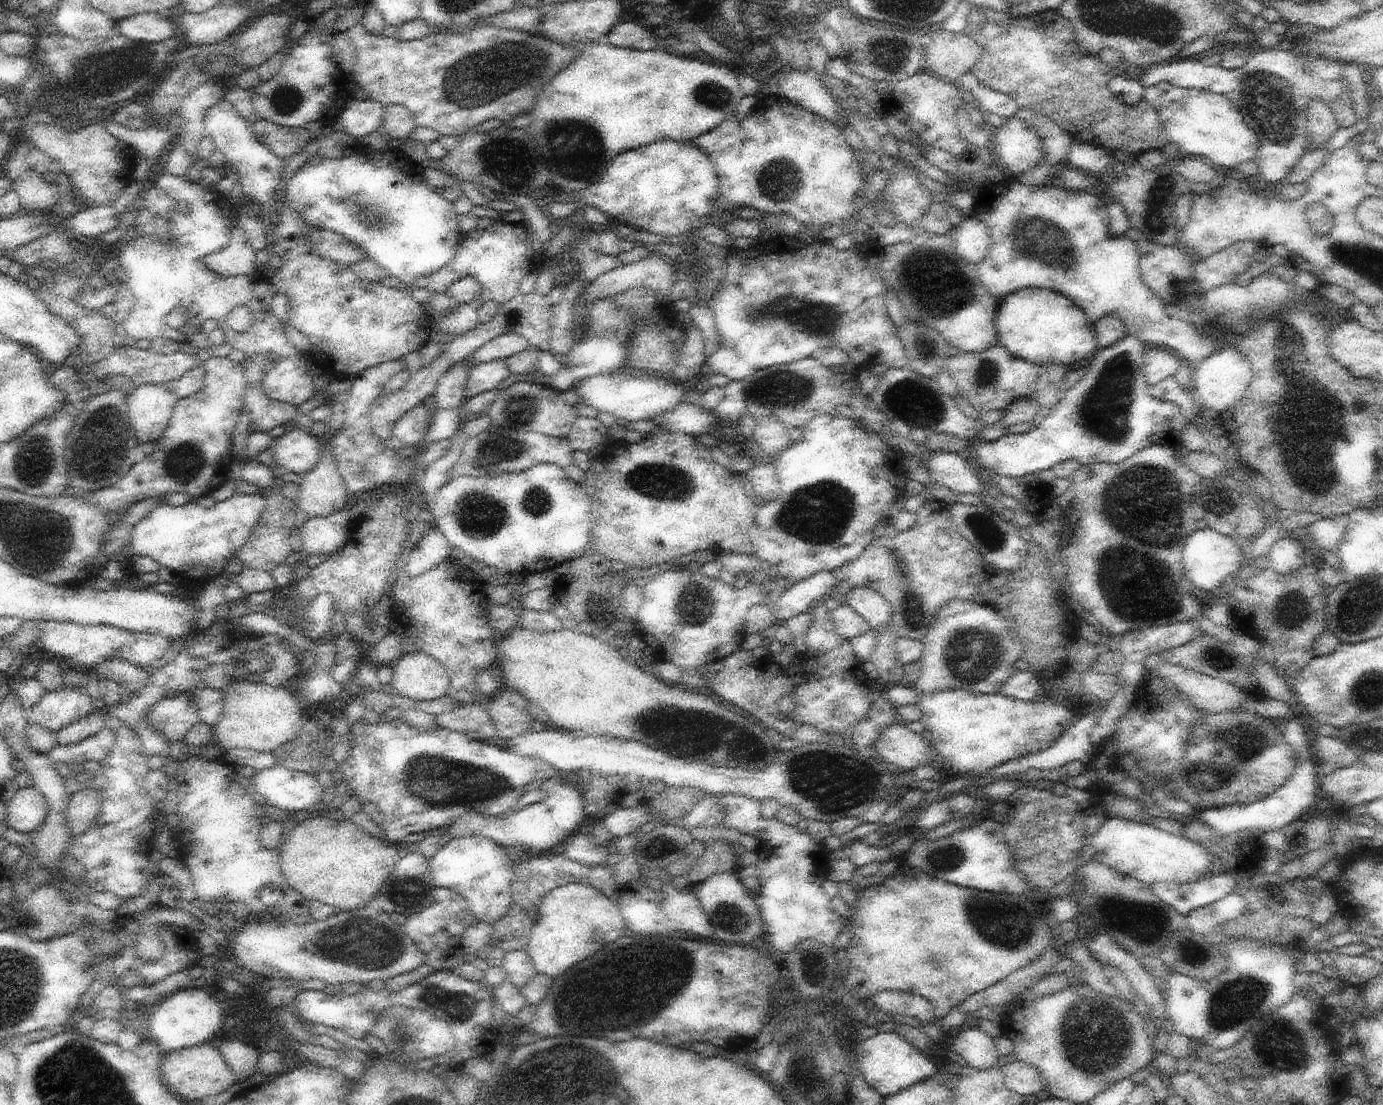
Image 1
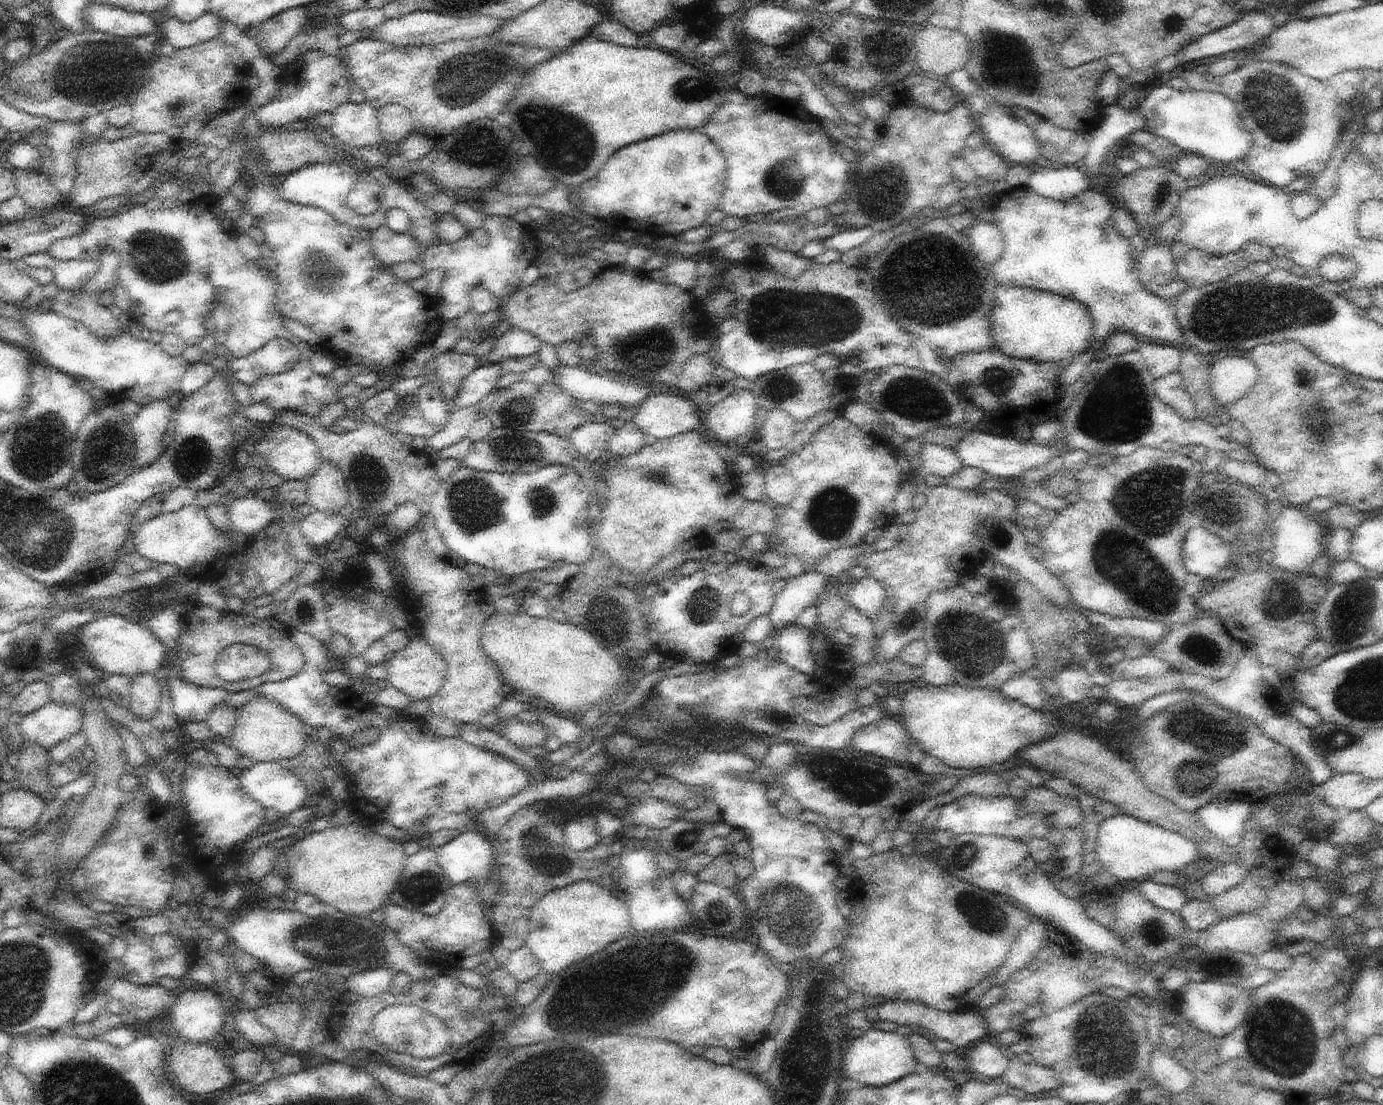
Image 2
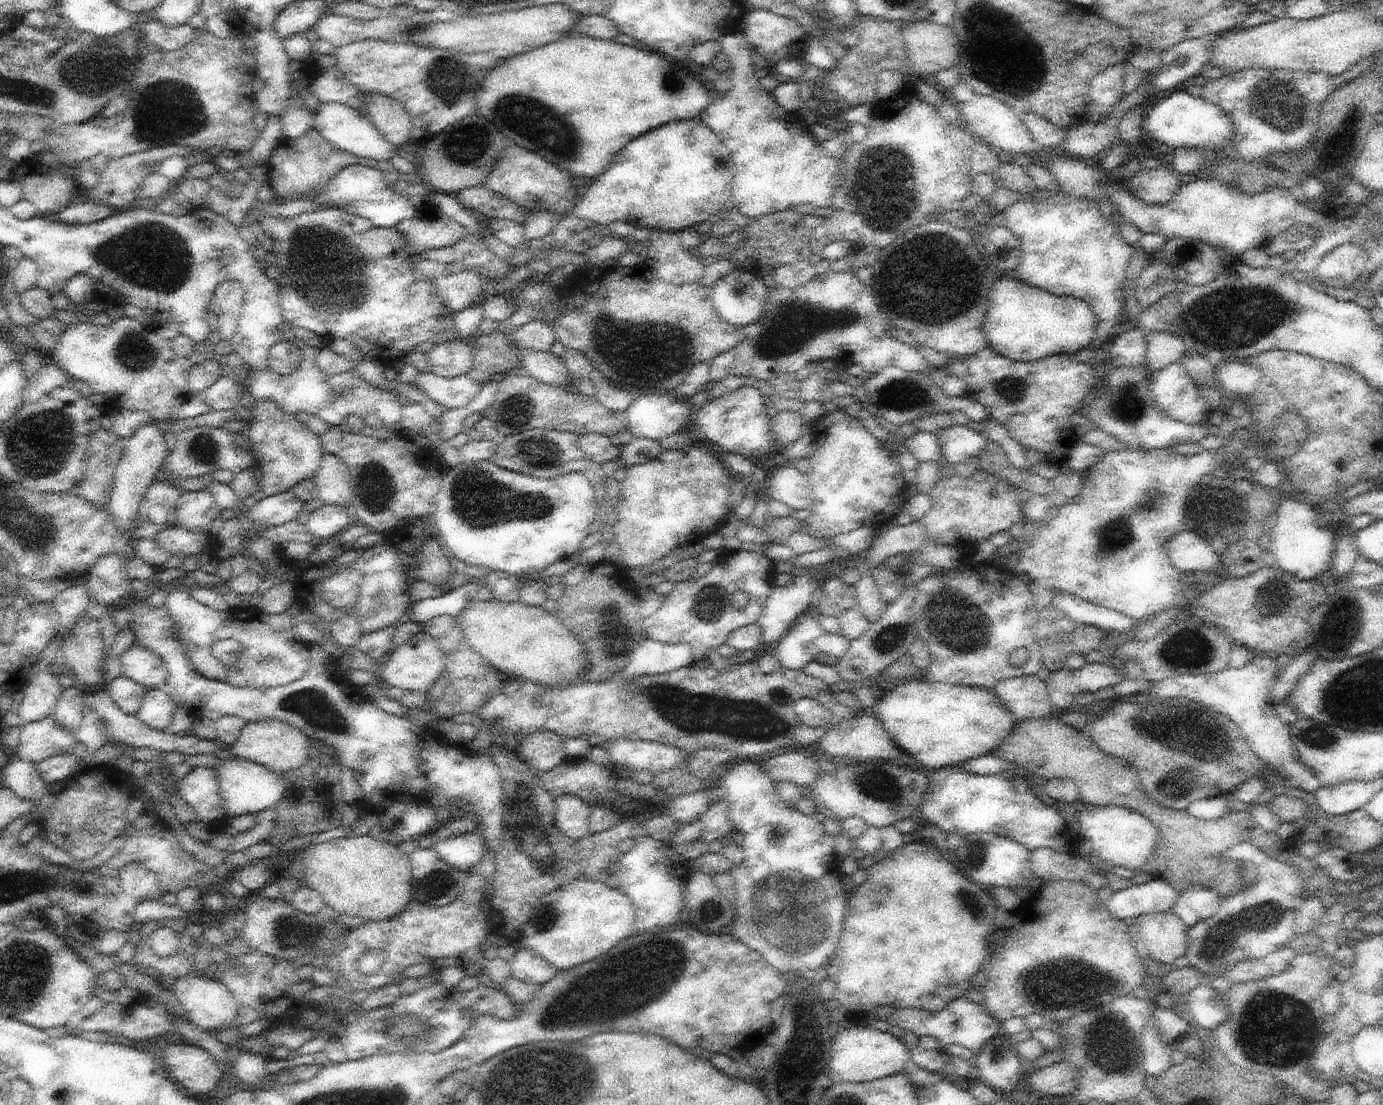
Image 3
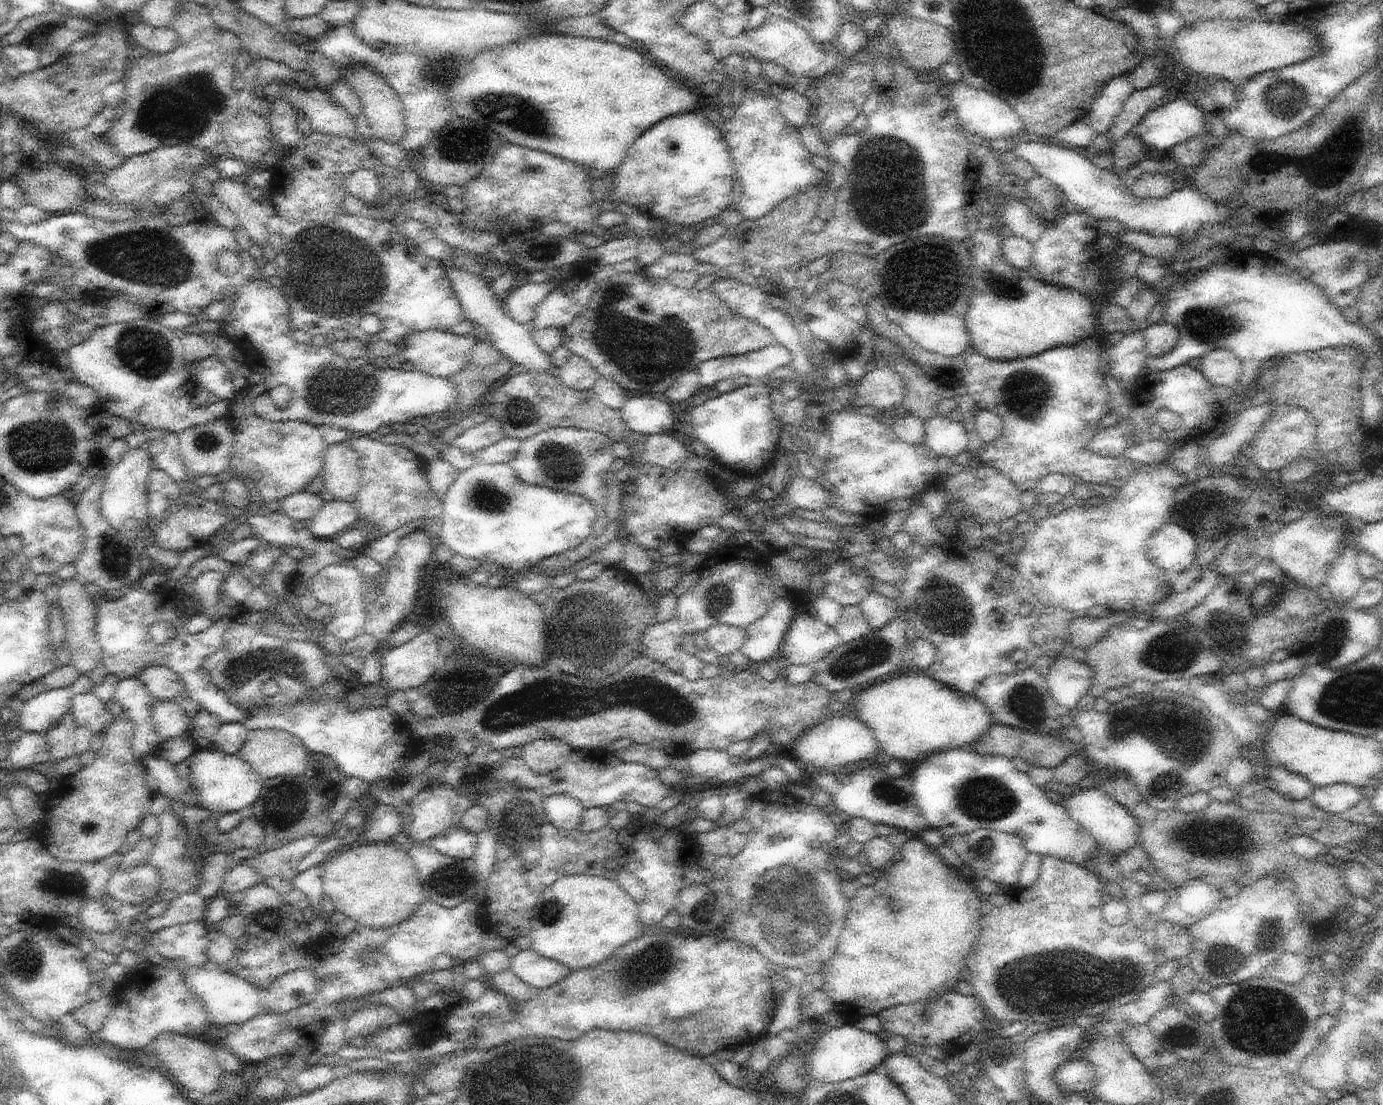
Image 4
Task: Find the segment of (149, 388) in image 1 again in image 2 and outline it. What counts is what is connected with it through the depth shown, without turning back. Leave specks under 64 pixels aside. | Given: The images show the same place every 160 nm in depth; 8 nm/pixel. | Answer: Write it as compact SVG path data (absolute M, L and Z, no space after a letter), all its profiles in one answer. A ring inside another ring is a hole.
M155 400L132 417L130 423L135 436L133 472L154 464L165 451L174 413L167 400Z

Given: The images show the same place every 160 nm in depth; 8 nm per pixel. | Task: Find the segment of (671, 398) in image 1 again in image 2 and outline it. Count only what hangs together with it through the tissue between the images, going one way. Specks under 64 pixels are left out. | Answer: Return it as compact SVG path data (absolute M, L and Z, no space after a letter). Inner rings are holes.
M560 363L548 370L554 384L573 396L578 403L592 401L602 406L624 405L630 413L648 395L652 395L649 387L638 384L630 386L621 379L614 381L603 373L593 373L582 366L571 367Z

